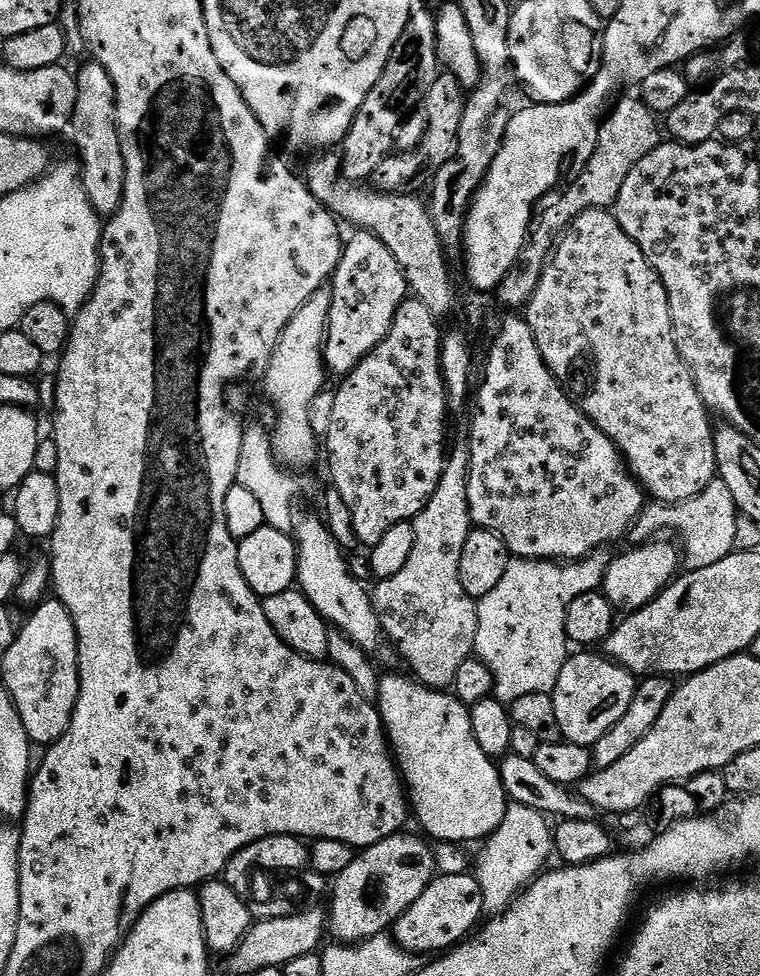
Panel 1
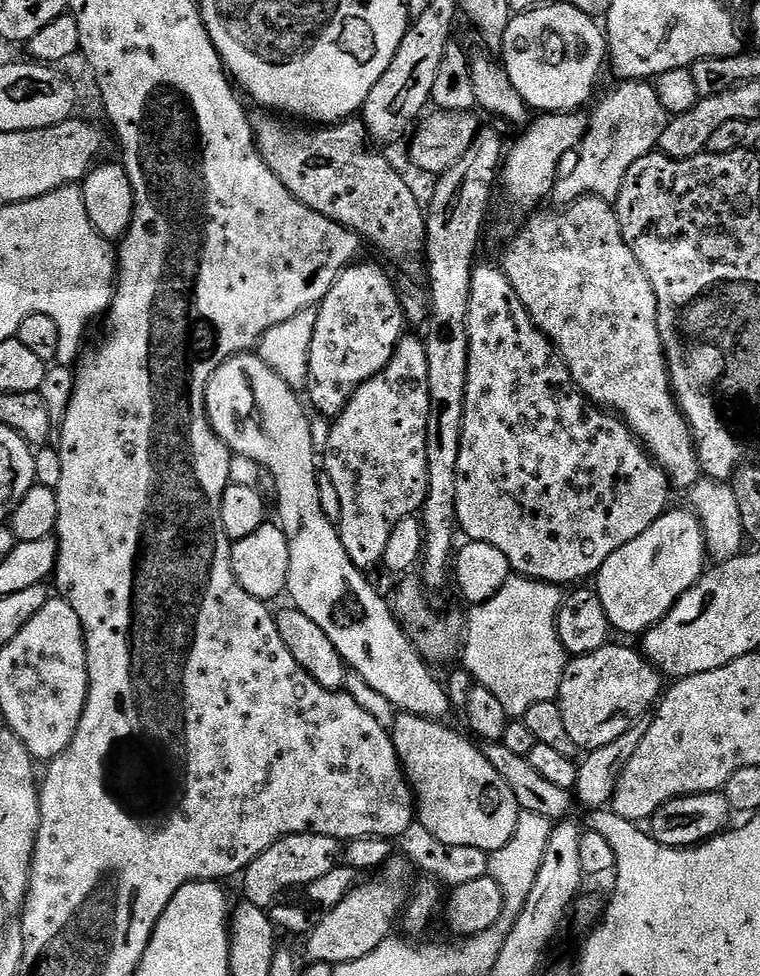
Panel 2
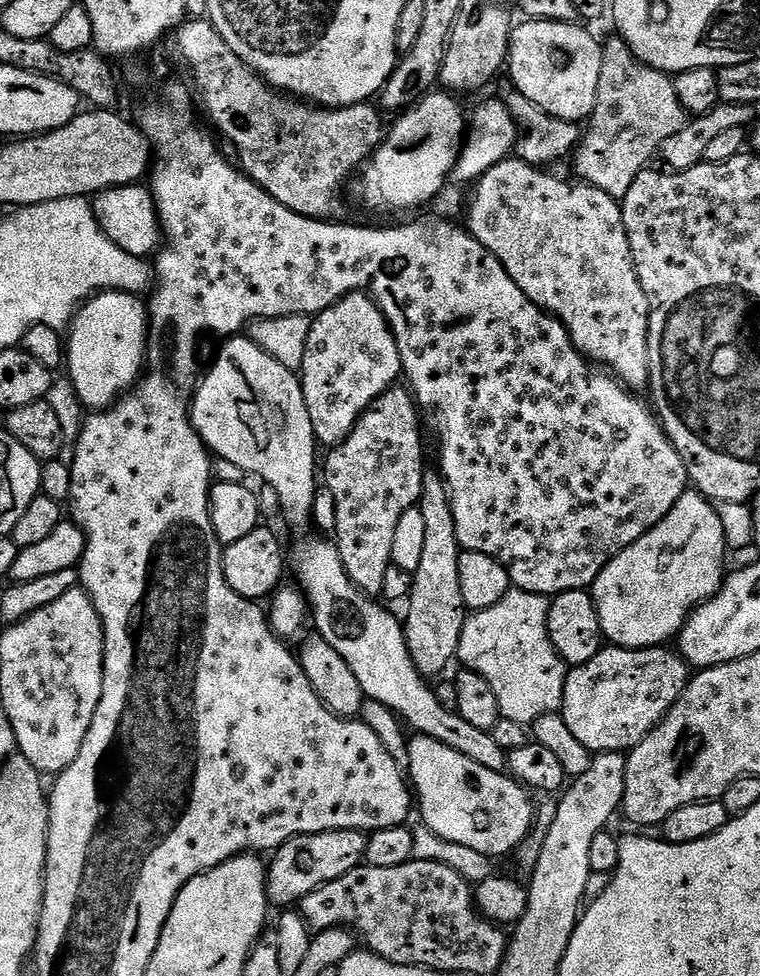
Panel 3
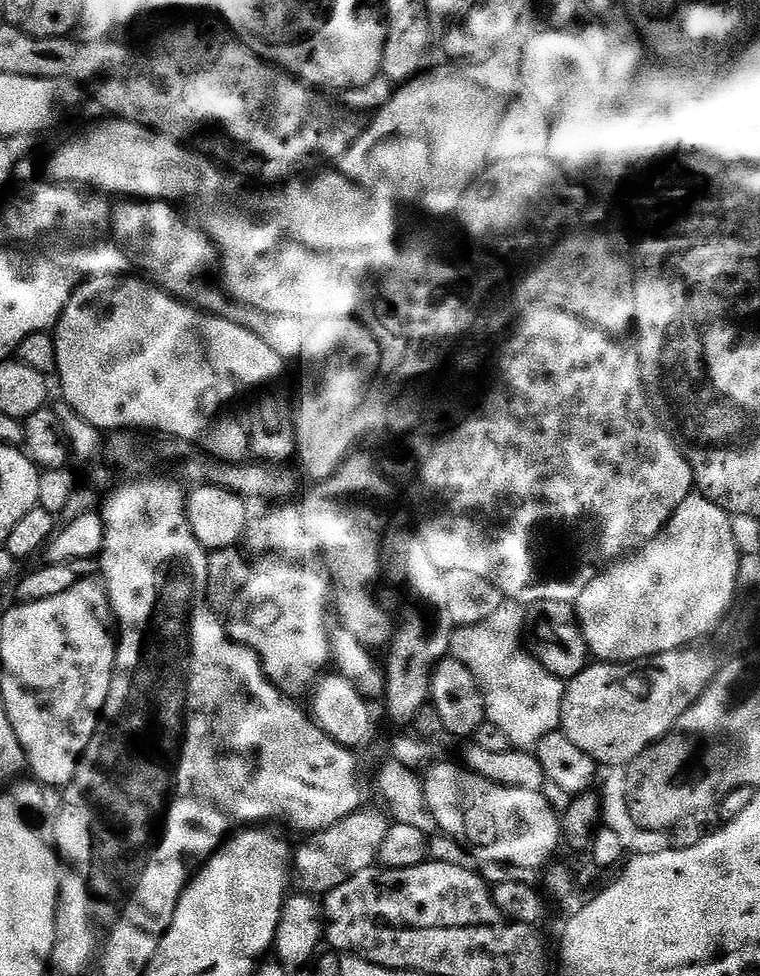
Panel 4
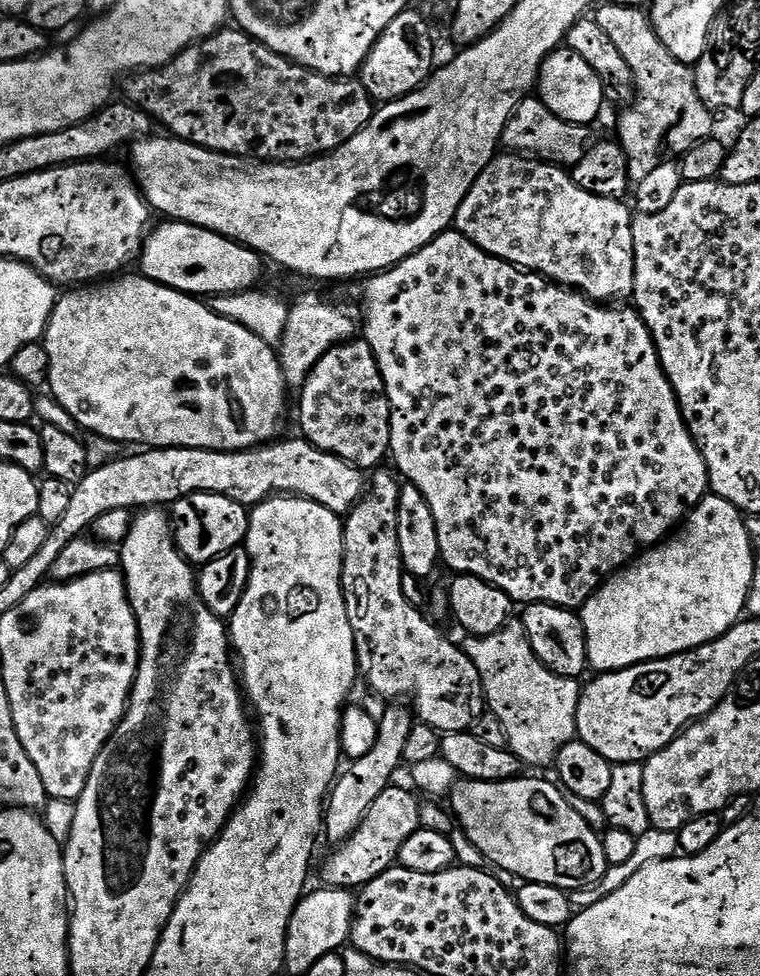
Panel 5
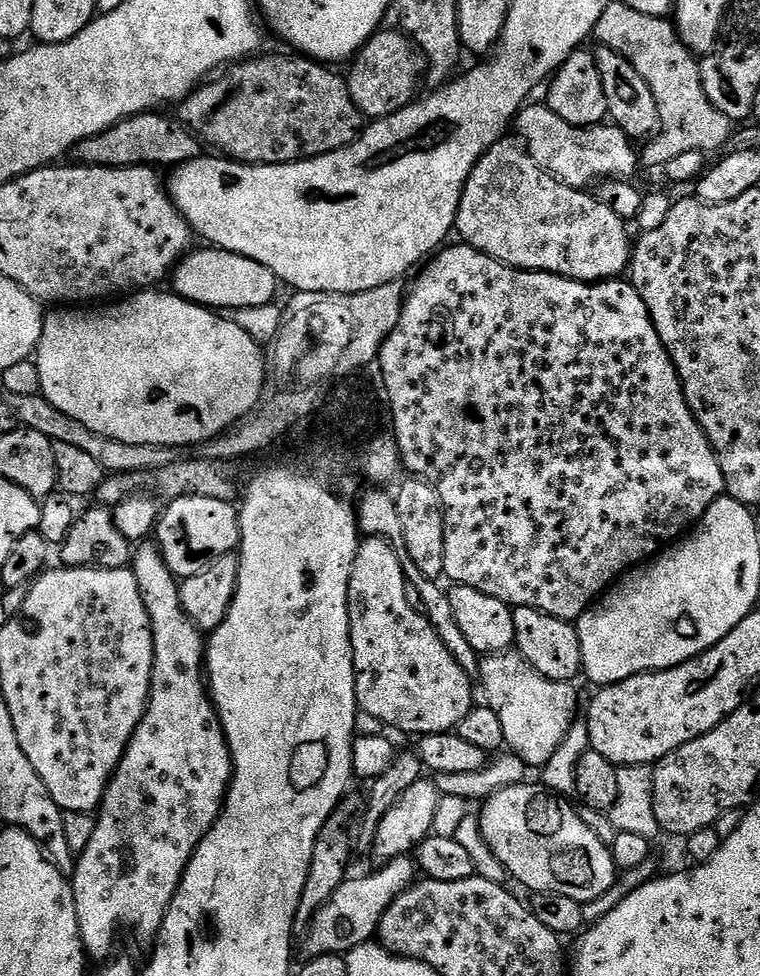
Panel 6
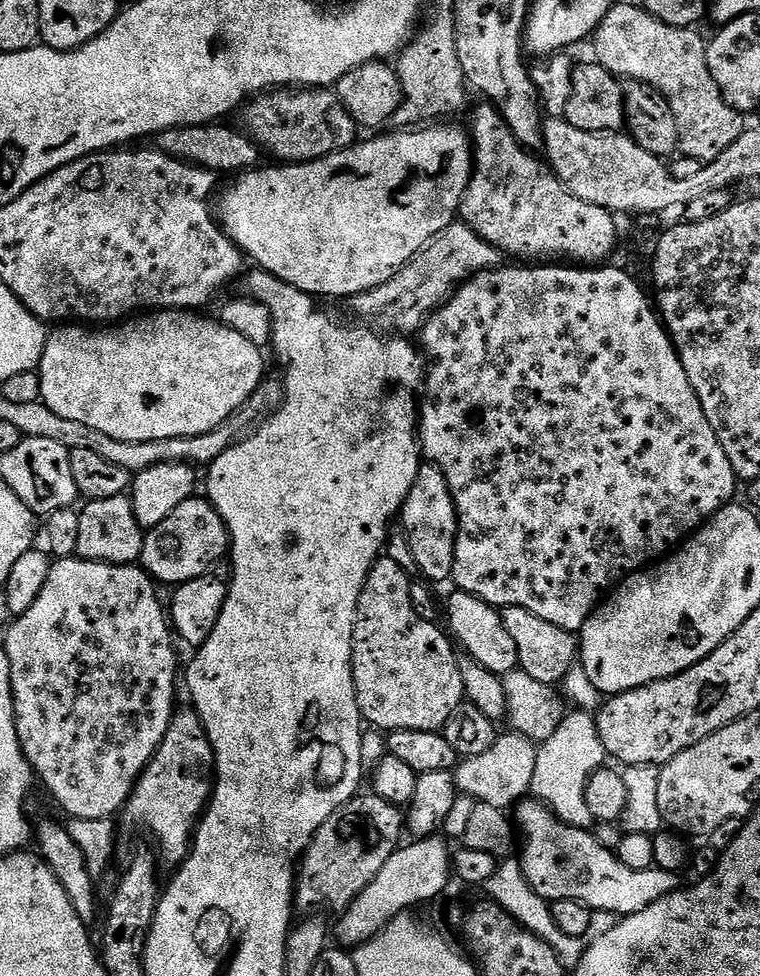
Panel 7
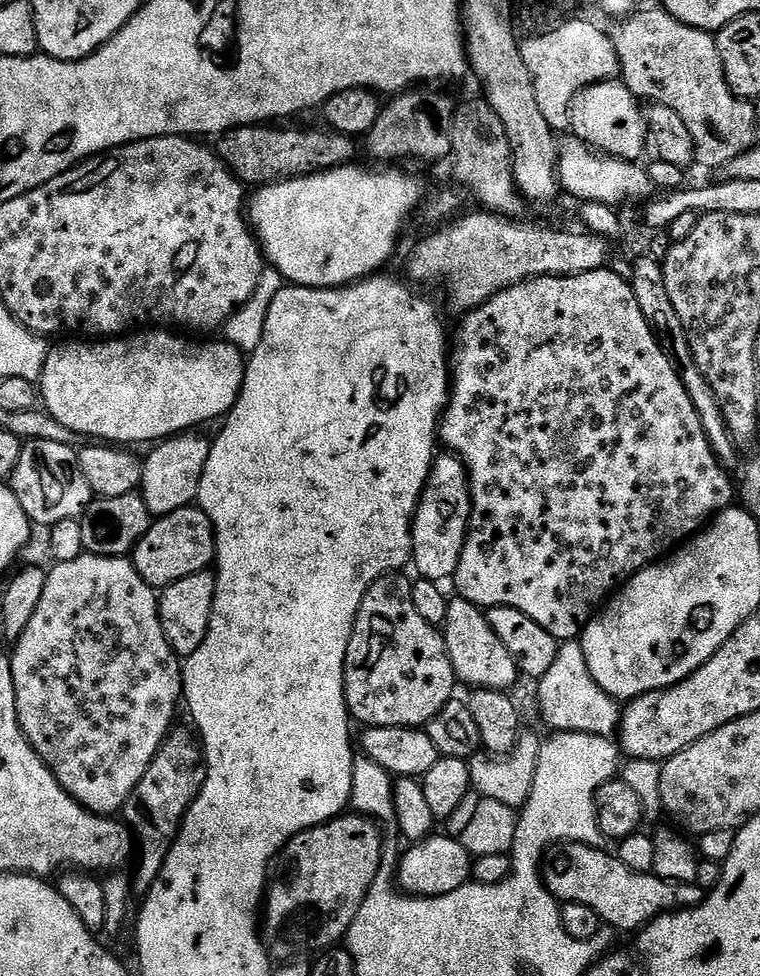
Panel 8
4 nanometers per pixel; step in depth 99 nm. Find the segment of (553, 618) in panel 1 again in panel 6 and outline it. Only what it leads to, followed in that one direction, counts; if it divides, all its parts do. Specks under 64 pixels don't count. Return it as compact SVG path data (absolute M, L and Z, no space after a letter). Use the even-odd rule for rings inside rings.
M515 650L496 652L492 656L483 657L480 662L479 683L484 687L484 696L488 699L485 700L487 707L492 708L502 722L504 743L510 752L529 769L543 769L544 764L554 758L554 750L562 746L562 740L566 738L572 724L577 723L576 692L572 689L573 685L554 682L538 674L538 670L534 670L534 666L530 666L530 662L526 662L526 658L522 658Z

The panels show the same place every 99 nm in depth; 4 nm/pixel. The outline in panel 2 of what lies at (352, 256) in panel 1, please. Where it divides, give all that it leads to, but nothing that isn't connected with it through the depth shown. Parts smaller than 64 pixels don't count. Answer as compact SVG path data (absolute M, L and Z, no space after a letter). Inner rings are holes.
M353 263L341 272L340 277L330 286L326 298L316 308L314 342L310 342L310 370L306 395L312 399L319 415L335 418L348 404L348 399L374 374L378 374L390 362L400 337L405 335L406 321L401 293L396 293L392 280L376 264Z

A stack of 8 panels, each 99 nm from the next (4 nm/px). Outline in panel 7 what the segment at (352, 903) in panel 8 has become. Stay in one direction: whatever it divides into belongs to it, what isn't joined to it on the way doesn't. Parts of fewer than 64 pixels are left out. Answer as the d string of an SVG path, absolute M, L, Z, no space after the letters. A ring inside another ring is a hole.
M357 794L347 800L314 834L310 846L305 850L302 859L298 864L298 875L294 885L294 904L297 909L324 910L320 908L333 908L339 914L352 904L358 896L370 884L374 878L378 878L378 870L386 866L390 854L401 847L400 831L403 833L406 828L406 816L397 805L391 804L389 800L375 794Z

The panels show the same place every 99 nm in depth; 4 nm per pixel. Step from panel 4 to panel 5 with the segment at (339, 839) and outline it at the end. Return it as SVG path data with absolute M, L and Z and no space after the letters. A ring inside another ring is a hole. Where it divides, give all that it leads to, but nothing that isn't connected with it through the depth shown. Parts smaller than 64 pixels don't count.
M389 786L382 790L382 794L378 794L378 802L374 802L366 818L362 818L362 826L358 826L351 838L333 851L336 853L329 858L328 865L324 868L323 883L327 887L359 890L399 861L406 838L410 838L410 834L414 834L421 827L422 804L420 800L416 801L417 793L411 787L396 787Z

